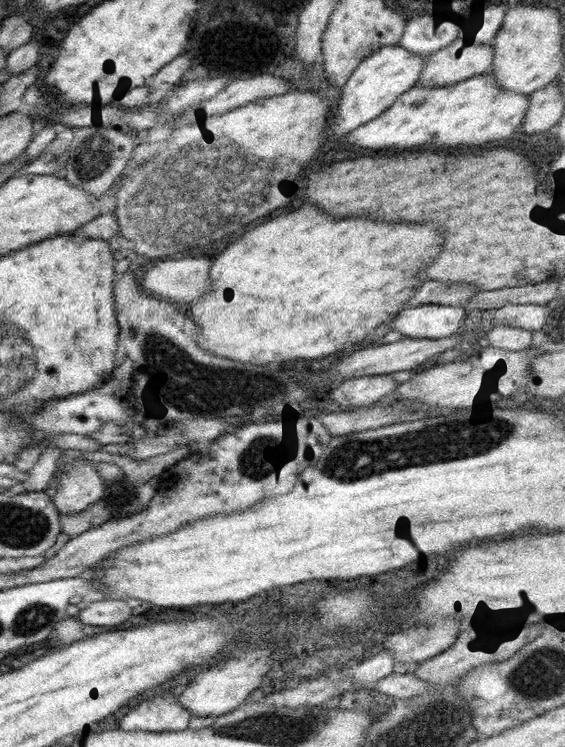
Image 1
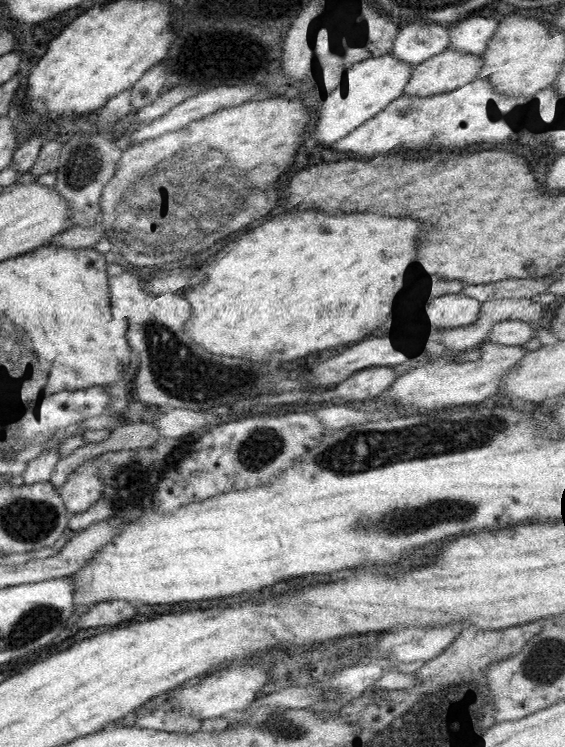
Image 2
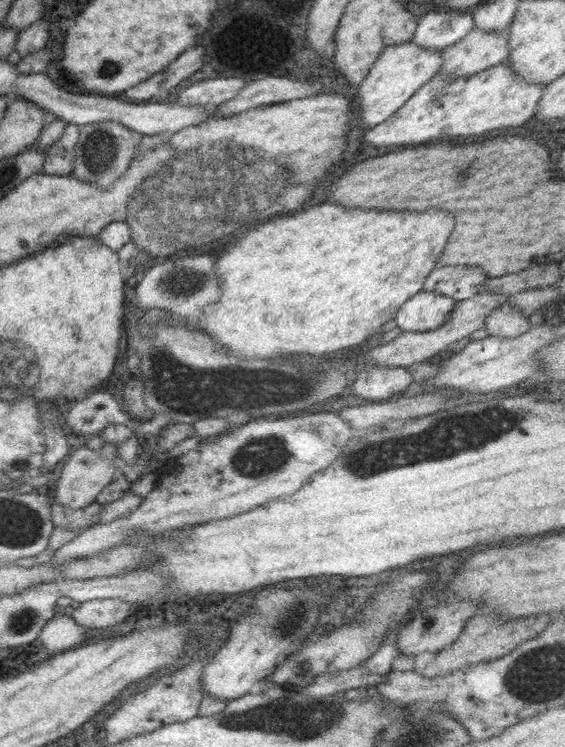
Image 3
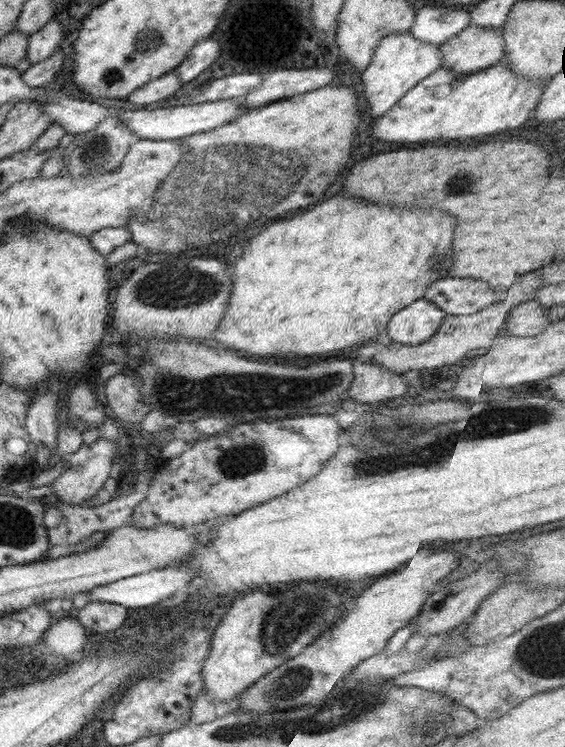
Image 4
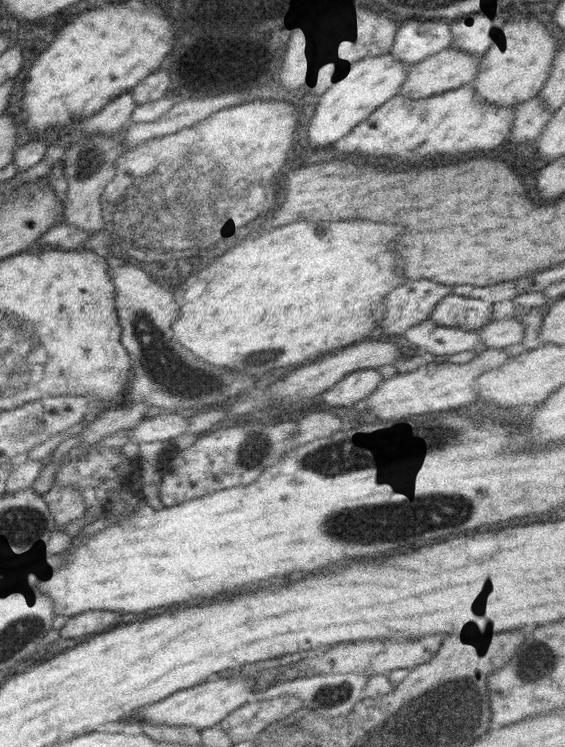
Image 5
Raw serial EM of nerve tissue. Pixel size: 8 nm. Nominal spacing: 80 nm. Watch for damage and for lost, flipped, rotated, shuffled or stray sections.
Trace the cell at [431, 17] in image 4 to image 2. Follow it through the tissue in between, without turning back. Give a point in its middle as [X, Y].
[416, 42]

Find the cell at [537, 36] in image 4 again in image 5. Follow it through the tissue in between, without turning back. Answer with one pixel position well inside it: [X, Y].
[513, 70]

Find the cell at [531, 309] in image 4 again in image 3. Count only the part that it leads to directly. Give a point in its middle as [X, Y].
[505, 321]

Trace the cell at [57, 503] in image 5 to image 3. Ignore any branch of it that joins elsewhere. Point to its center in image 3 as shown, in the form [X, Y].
[87, 472]

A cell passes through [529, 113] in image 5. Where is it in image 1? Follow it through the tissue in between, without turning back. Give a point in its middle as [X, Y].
[546, 106]

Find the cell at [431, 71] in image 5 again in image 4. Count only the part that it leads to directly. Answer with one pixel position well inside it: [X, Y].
[472, 48]

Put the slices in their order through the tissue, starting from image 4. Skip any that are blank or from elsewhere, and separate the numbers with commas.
4, 3, 1, 2, 5

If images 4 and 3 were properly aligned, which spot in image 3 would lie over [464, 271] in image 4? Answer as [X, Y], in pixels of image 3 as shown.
[468, 256]

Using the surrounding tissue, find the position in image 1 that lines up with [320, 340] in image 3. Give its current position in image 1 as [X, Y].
[311, 342]

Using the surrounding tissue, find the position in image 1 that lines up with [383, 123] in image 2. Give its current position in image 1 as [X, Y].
[386, 122]

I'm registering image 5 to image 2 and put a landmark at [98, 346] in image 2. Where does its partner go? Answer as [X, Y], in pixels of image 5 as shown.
[89, 349]

